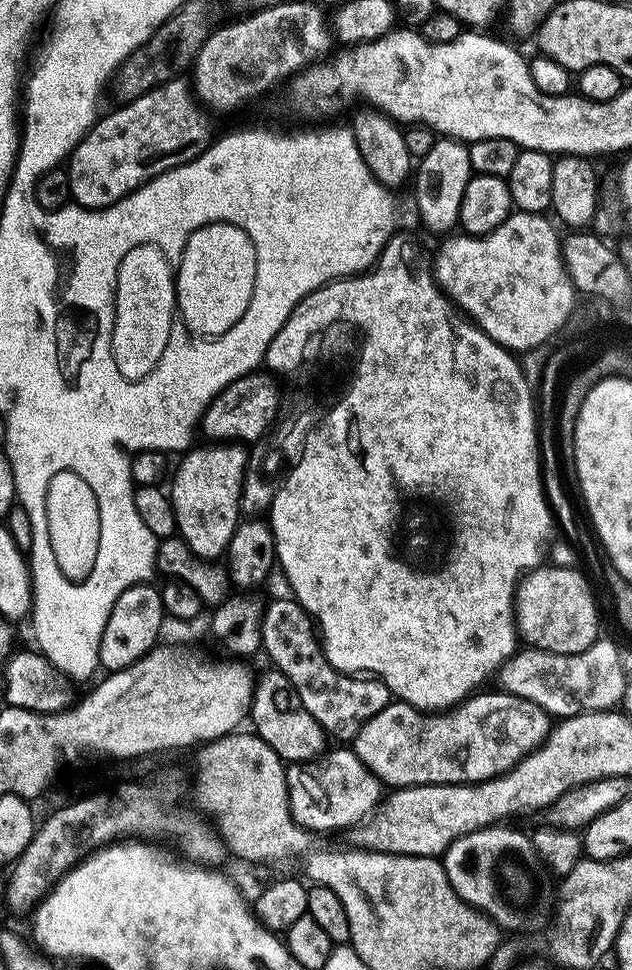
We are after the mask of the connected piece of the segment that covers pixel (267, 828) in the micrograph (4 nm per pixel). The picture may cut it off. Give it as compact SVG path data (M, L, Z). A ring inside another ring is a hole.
M244 731L209 740L195 753L200 767L200 800L216 820L248 820L223 829L222 841L229 853L232 851L238 859L252 864L258 863L260 856L264 860L280 860L284 856L284 840L292 836L288 829L288 824L293 823L288 801L288 769L260 736Z

